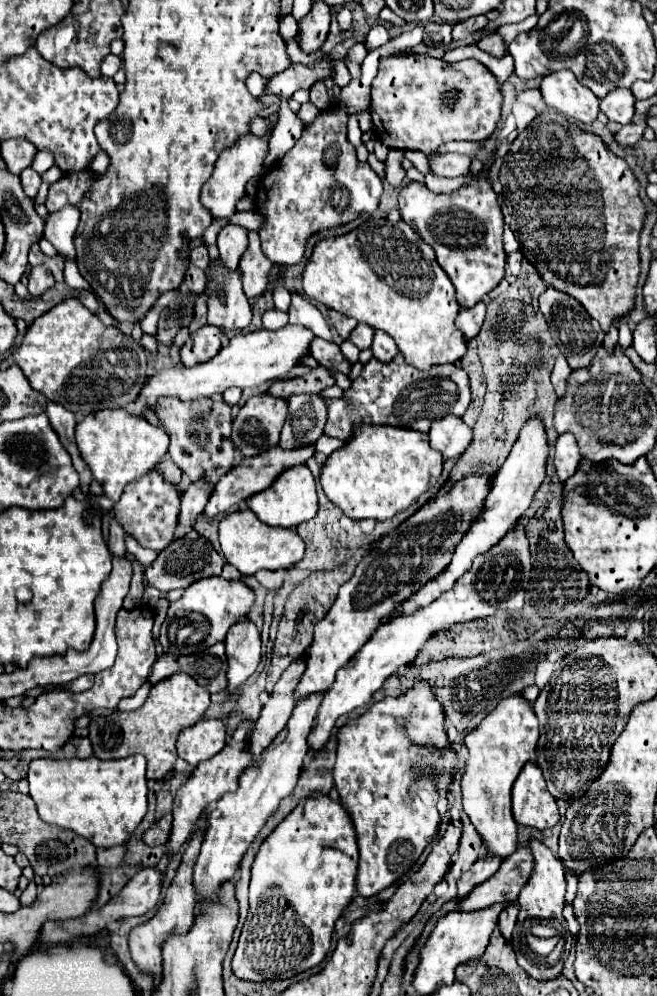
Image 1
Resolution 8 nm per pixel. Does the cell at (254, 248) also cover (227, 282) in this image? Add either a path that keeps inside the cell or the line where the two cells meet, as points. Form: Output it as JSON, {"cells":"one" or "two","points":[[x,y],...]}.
{"cells":"two","points":[[238,270],[238,272],[240,273],[243,293],[245,293],[245,295],[249,298]]}

